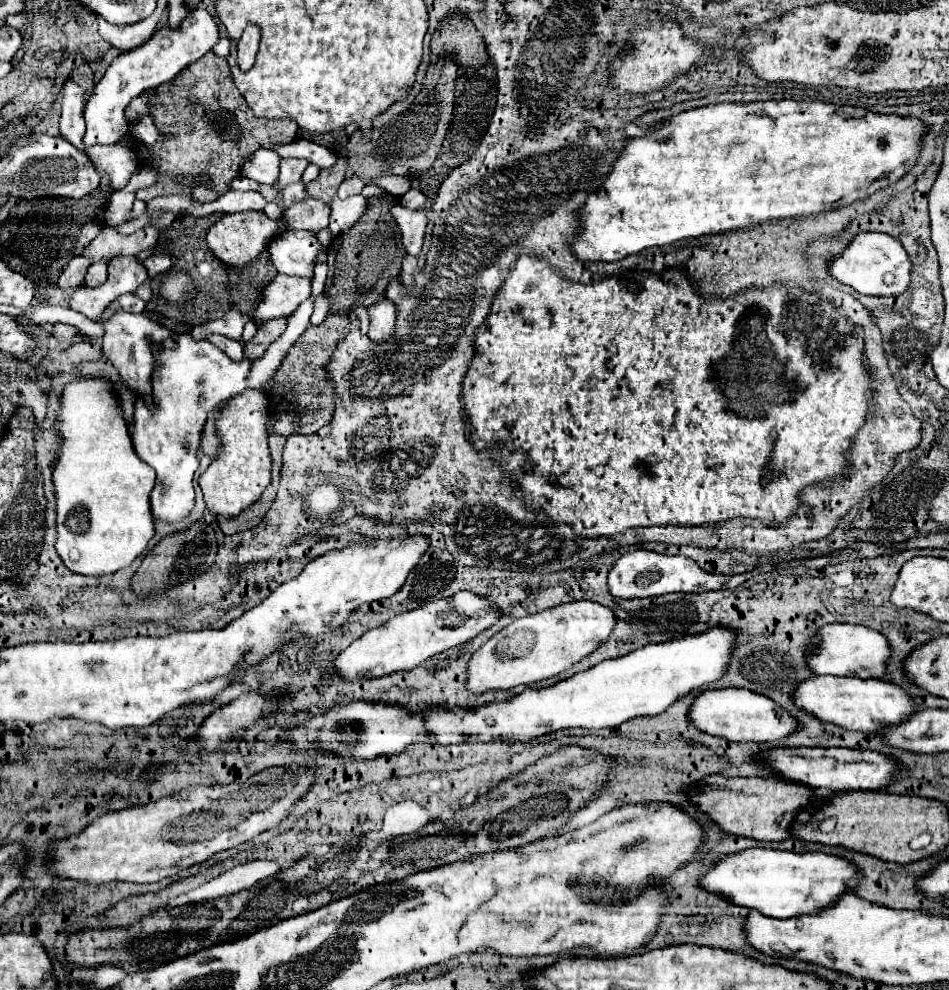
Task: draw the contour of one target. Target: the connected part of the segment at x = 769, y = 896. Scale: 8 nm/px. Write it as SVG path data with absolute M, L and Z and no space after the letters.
M745 849L739 853L721 855L715 865L697 881L697 885L727 901L757 909L767 917L795 917L827 909L847 889L855 889L861 881L855 865L835 855L825 853L791 853L775 849Z

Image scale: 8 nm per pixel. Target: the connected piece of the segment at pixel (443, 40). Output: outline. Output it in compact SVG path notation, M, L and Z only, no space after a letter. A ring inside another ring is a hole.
M465 15L445 17L431 37L431 51L453 57L461 67L479 67L487 61L487 49L477 27Z

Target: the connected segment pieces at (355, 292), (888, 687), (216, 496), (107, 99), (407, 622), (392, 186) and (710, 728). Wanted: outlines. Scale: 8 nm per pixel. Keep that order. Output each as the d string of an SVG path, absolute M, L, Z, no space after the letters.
M369 199L359 221L347 233L333 237L331 245L327 247L329 273L325 281L325 293L333 299L331 313L351 311L353 305L373 305L385 293L387 283L401 273L405 249L399 245L401 233L391 215L393 205L393 199Z
M819 675L801 681L793 691L793 705L797 705L807 715L813 715L825 723L833 723L851 731L865 731L875 733L893 723L899 723L915 713L917 707L907 697L907 693L887 681L869 681L857 677L833 677L833 675Z
M245 389L225 401L219 419L215 421L215 431L221 441L221 453L217 459L199 475L199 487L203 491L205 503L215 517L235 517L251 503L259 499L263 489L271 483L271 453L267 447L269 433L265 431L269 399L263 391Z
M195 9L179 23L179 27L165 25L157 29L155 35L141 47L121 53L109 65L105 77L95 85L85 103L85 121L87 121L87 133L83 137L85 145L119 143L129 131L129 123L125 119L127 103L137 95L141 95L147 87L157 87L161 83L171 81L181 69L185 69L193 61L201 59L207 51L211 51L217 39L219 29L213 17L205 9Z
M457 591L447 599L425 603L423 607L395 615L383 625L369 629L363 637L353 641L337 659L337 673L345 679L373 679L395 671L407 671L421 665L425 659L471 641L481 631L497 623L501 611L487 597L471 591Z
M385 176L372 179L369 184L378 185L396 197L401 197L410 189L410 181L407 177Z
M705 689L689 705L687 719L693 727L713 737L727 741L779 741L795 731L797 721L769 697L757 695L749 689Z

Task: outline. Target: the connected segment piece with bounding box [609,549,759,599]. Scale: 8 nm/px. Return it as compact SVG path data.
M635 549L625 553L609 571L609 591L613 597L619 599L635 599L635 597L655 597L655 595L665 595L665 593L703 593L703 591L713 591L719 589L721 585L735 589L749 577L757 575L759 569L747 571L743 575L717 575L709 573L703 567L699 567L693 559L681 557L681 555L663 555L657 551L645 551L645 549Z

